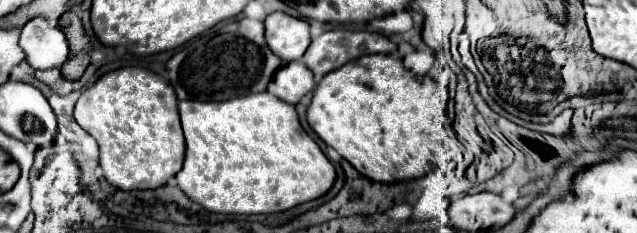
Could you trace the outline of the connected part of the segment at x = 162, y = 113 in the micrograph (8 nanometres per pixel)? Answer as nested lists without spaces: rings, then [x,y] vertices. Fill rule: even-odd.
[[[125,67],[103,75],[93,87],[81,93],[75,105],[75,121],[99,143],[99,165],[105,173],[105,179],[117,189],[157,189],[165,185],[169,177],[181,171],[185,157],[185,139],[181,131],[175,91],[153,71],[141,67]]]

